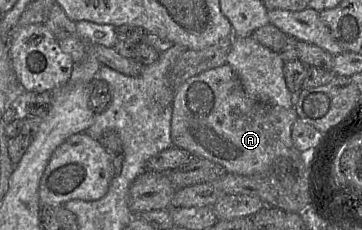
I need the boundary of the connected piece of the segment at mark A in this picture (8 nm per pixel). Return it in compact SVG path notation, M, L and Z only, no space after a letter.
M227 63L191 77L174 91L171 139L174 147L189 151L223 166L228 173L254 175L267 171L285 157L298 156L291 136L293 123L298 118L295 107L284 108L249 97L243 85Z

